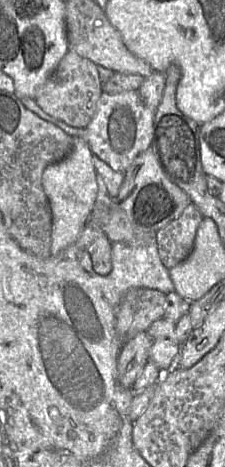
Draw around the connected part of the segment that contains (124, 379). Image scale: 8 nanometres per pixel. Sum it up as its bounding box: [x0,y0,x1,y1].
[117,332,152,388]

